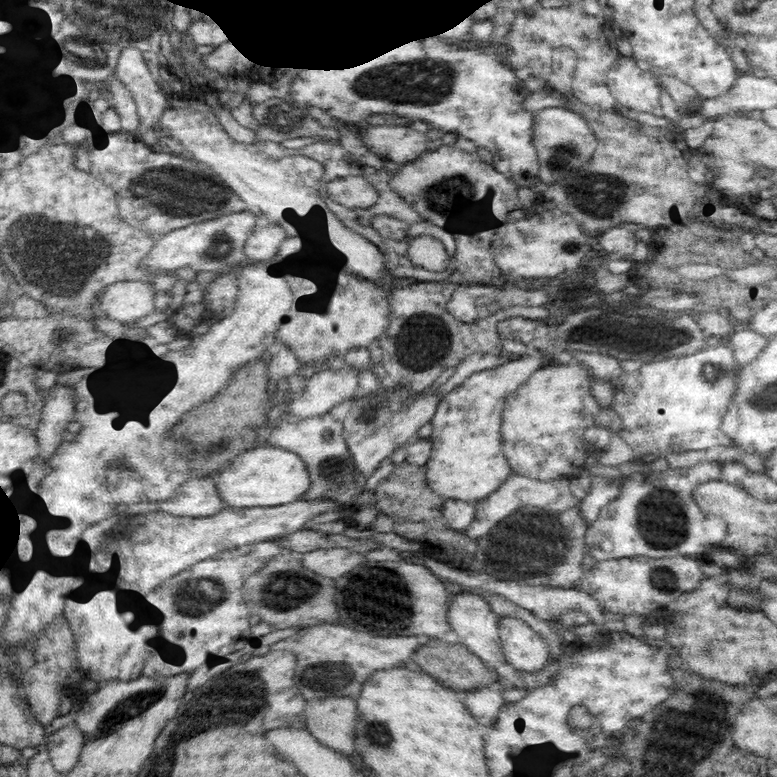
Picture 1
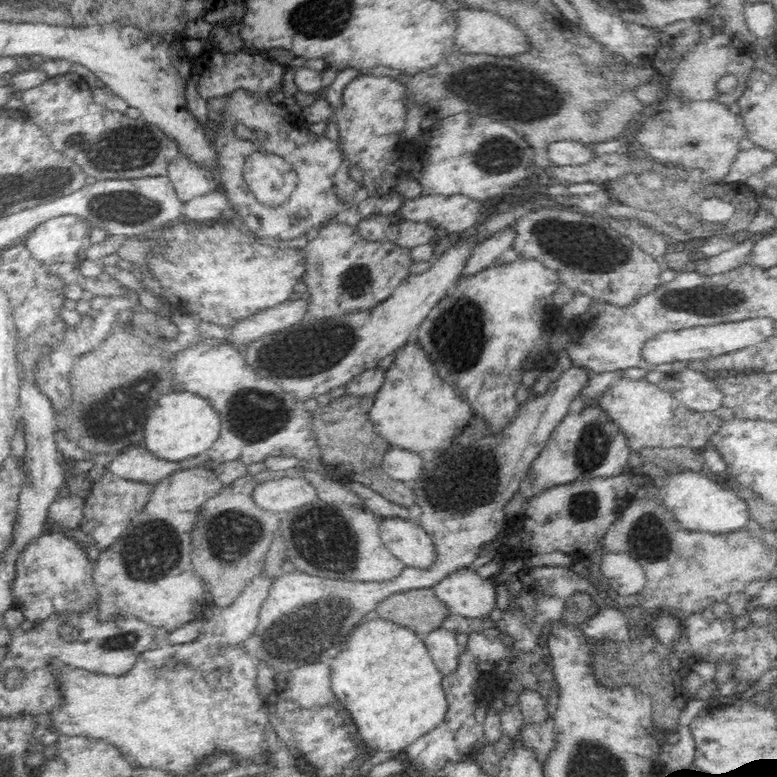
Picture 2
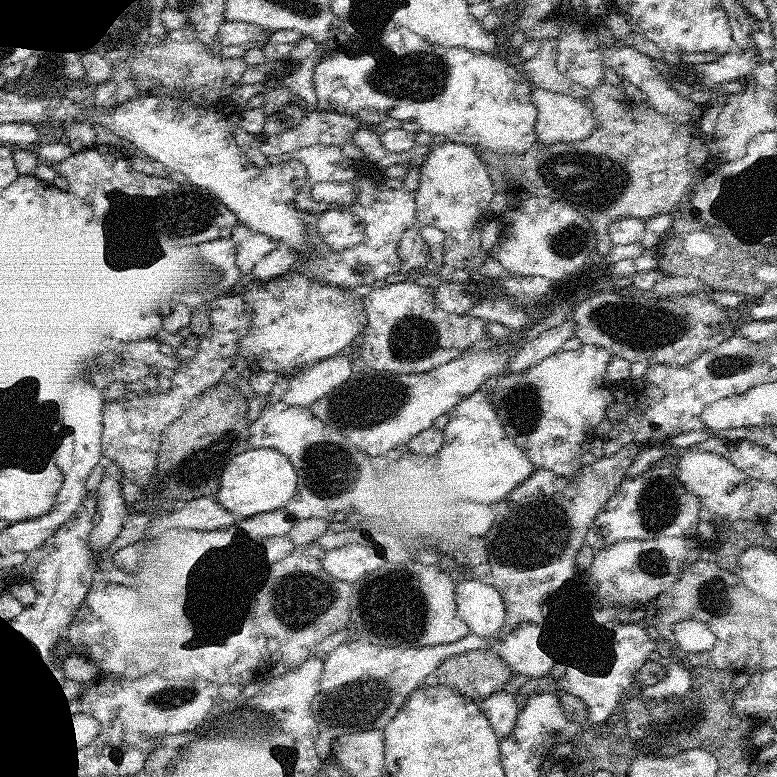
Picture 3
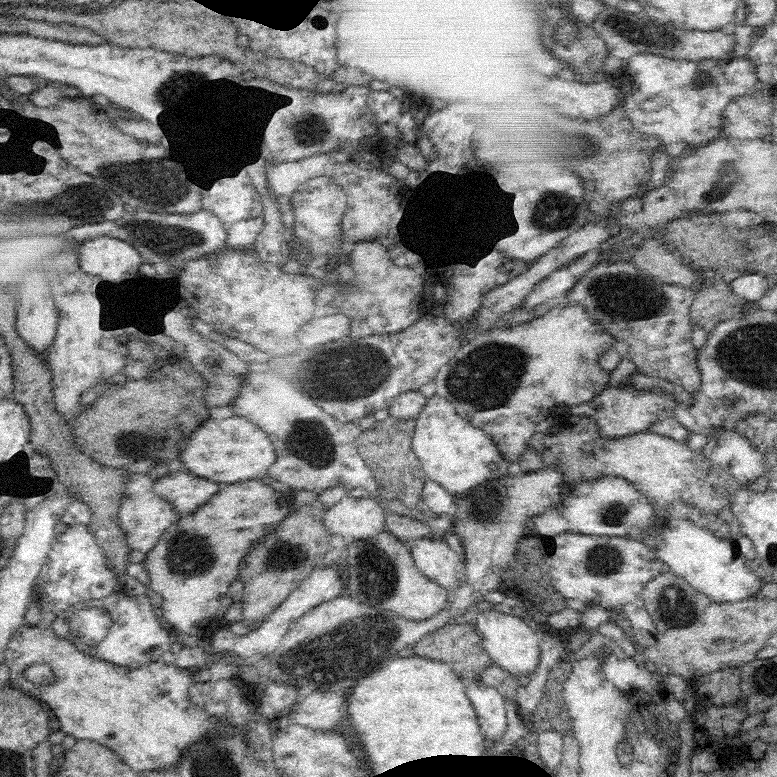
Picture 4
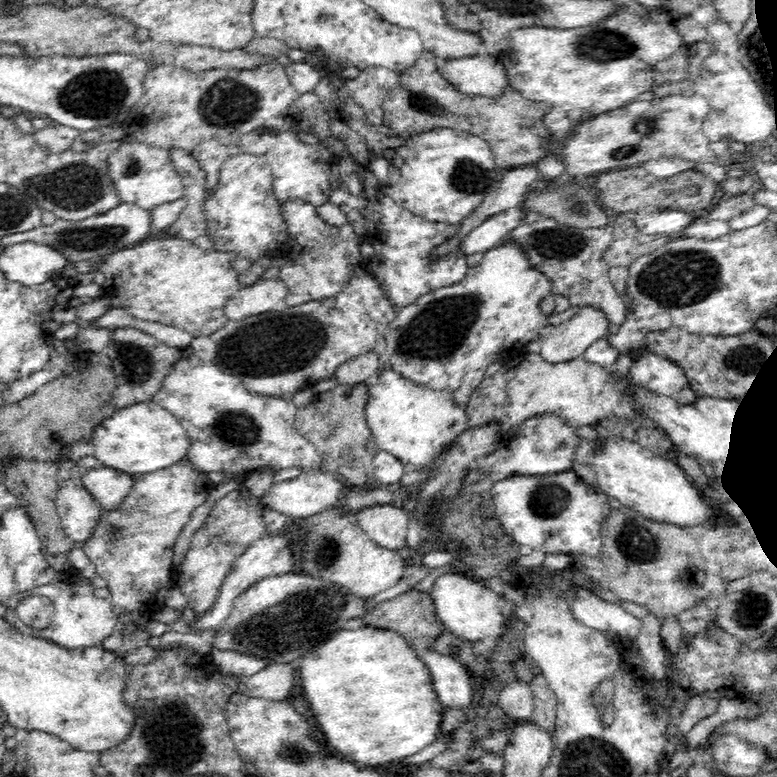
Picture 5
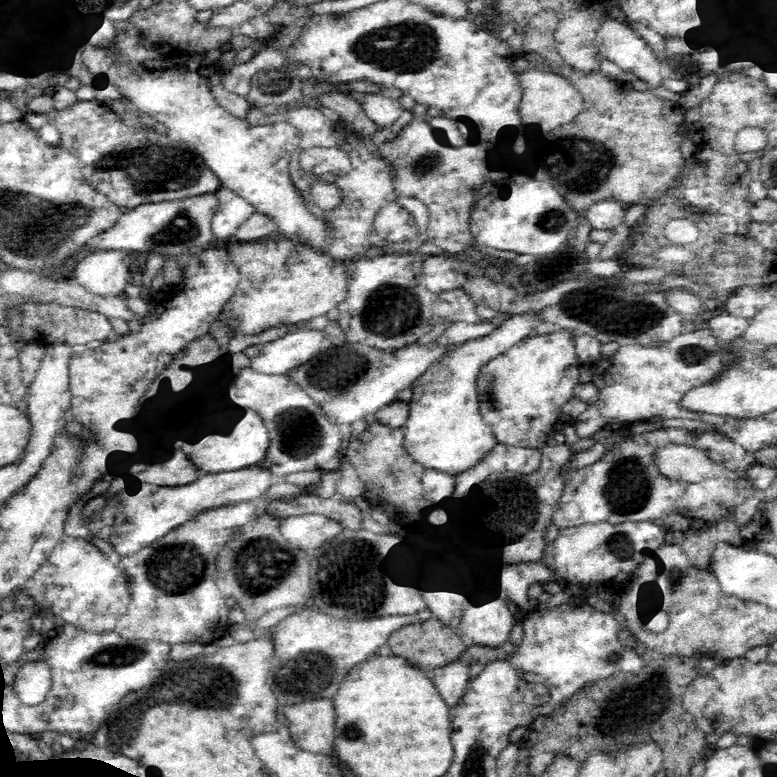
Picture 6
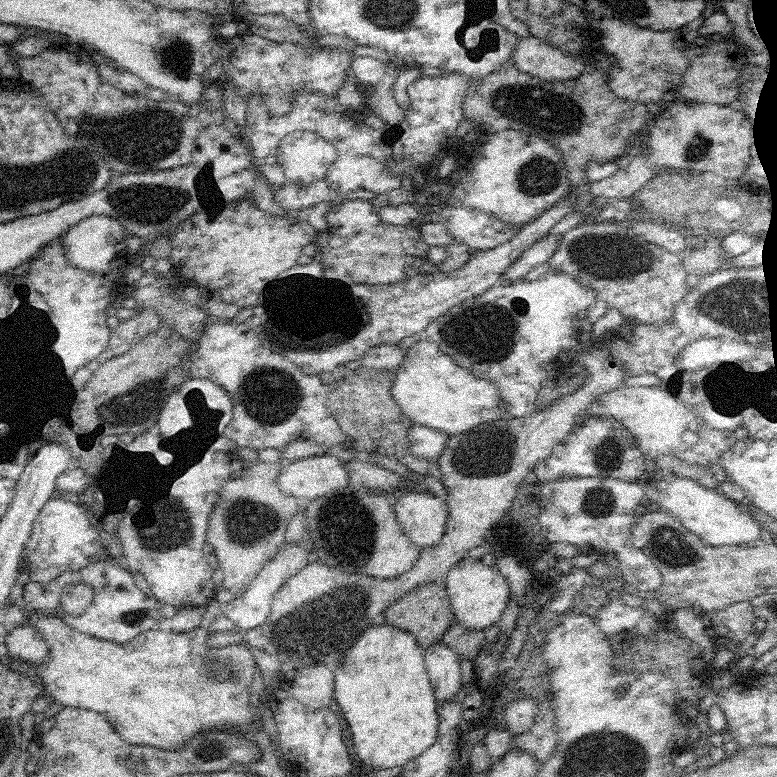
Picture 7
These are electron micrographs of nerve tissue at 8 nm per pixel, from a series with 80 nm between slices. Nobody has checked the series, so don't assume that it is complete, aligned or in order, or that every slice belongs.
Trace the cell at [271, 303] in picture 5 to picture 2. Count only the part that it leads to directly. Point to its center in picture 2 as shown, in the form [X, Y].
[288, 314]

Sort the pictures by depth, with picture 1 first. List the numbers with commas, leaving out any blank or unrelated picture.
1, 6, 3, 2, 7, 4, 5

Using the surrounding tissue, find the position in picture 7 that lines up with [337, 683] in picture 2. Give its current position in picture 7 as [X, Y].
[335, 692]

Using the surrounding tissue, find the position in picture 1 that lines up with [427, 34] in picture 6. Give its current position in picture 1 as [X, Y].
[449, 67]

